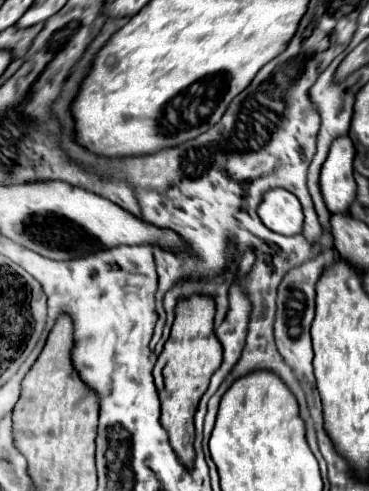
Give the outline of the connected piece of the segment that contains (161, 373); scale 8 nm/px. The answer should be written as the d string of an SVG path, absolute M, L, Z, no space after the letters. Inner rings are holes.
M190 295L180 299L174 309L176 317L172 323L170 339L158 357L154 367L154 381L162 401L162 427L170 435L170 445L184 461L186 467L194 461L194 413L200 397L208 389L212 373L222 363L222 345L214 333L214 297L210 295Z

